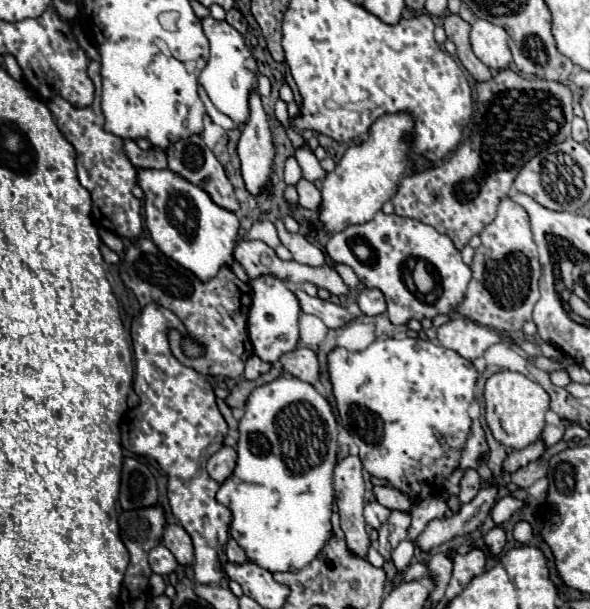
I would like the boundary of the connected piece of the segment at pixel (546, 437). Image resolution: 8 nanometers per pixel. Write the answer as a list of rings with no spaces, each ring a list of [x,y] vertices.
[[[562,420],[560,426],[546,426],[546,428],[542,430],[540,440],[544,442],[546,448],[550,448],[550,446],[554,446],[558,440],[562,440],[562,434],[564,434],[564,430],[566,430],[568,426],[570,426],[570,422],[566,422],[566,420]]]

